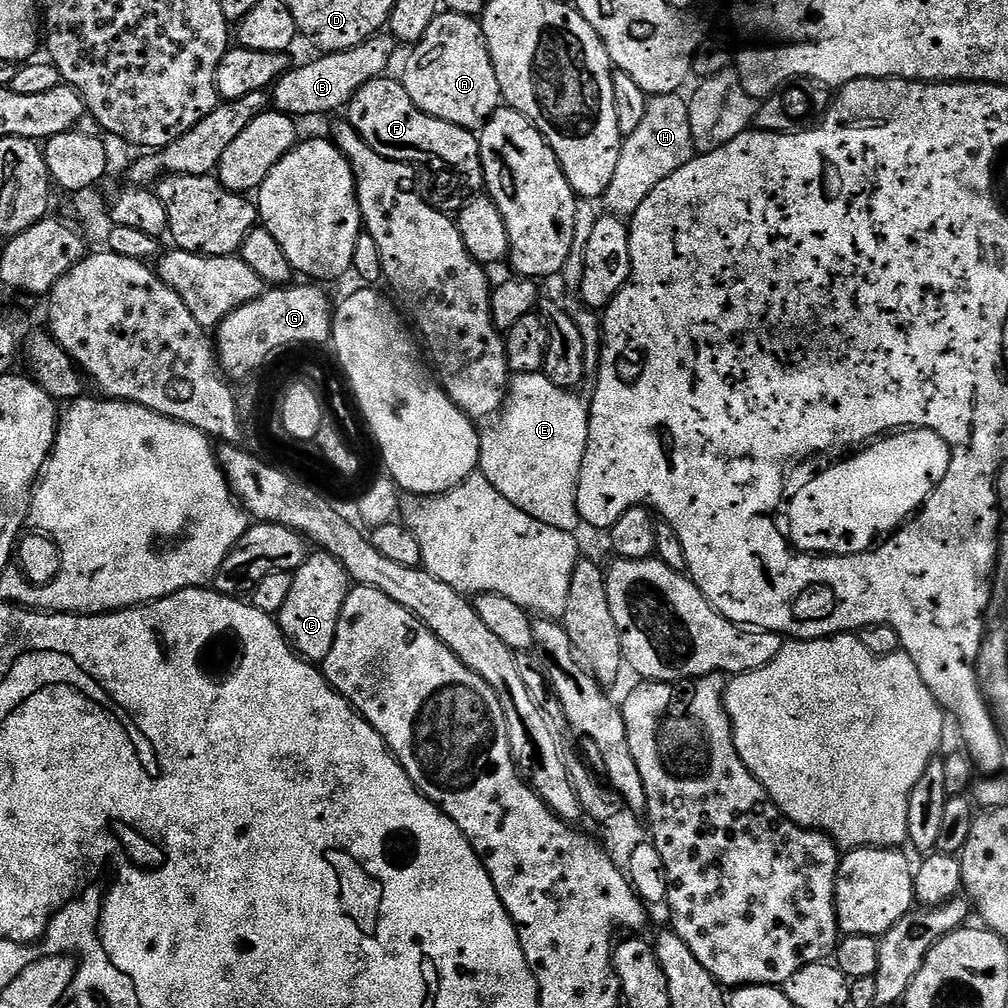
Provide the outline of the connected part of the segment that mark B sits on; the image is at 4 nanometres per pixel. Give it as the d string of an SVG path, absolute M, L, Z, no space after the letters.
M377 34L350 50L317 55L317 60L301 68L289 67L288 71L272 85L270 104L277 112L285 112L293 118L320 116L323 112L336 112L351 104L354 94L366 86L366 82L379 80L385 75L398 44L391 35Z

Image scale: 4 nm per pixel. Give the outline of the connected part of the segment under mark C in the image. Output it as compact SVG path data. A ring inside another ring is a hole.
M313 551L298 570L292 573L292 585L282 610L278 613L278 623L284 632L284 639L303 659L309 662L323 662L334 646L334 634L338 634L338 618L350 591L348 572L329 552Z

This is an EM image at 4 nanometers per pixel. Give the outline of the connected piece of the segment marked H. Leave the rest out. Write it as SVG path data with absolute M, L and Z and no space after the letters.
M680 94L651 97L642 123L634 129L634 134L623 137L614 182L610 182L602 204L608 207L605 209L613 216L631 218L638 206L650 198L650 190L654 190L658 182L670 178L674 170L686 166L693 155L688 100L680 97Z

